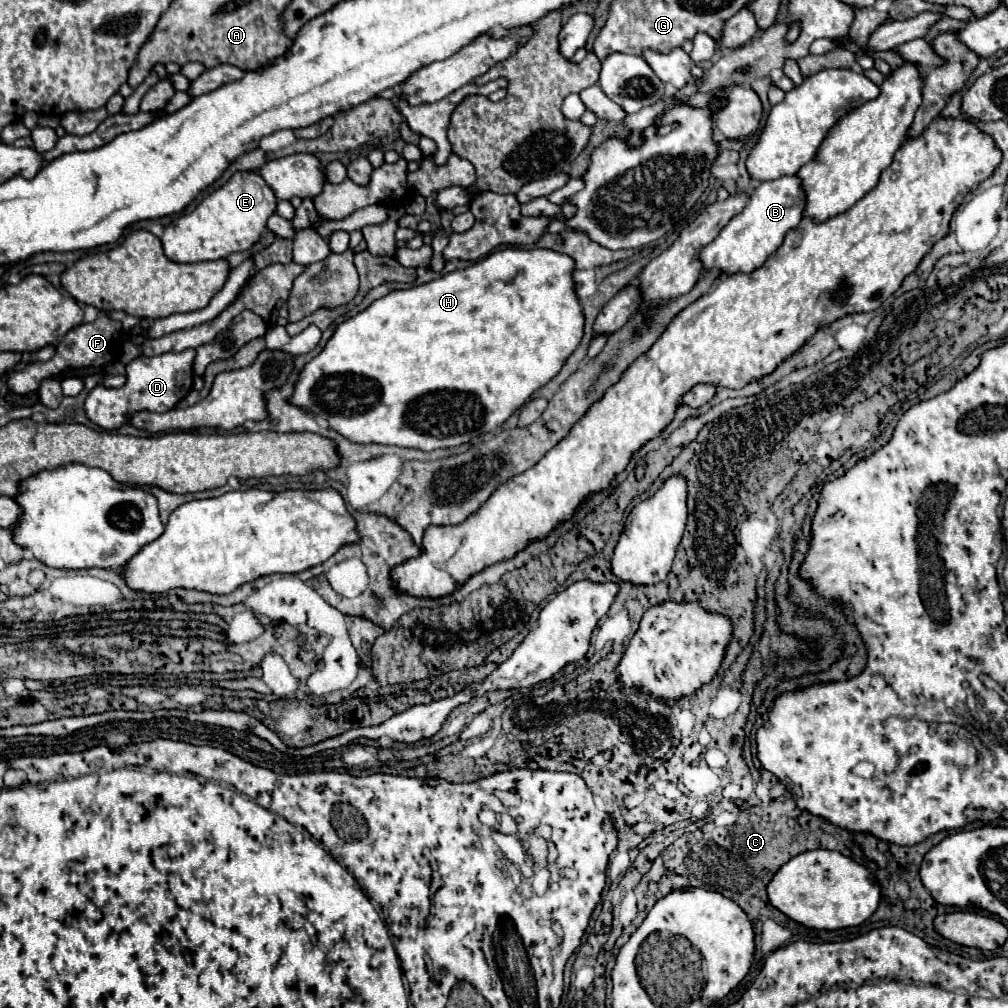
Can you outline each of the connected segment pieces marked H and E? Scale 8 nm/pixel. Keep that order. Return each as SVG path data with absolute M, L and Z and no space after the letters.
M502 249L490 253L488 257L480 259L478 263L462 271L446 273L434 281L410 289L390 291L388 295L376 299L364 311L336 325L324 349L302 367L288 403L314 415L318 421L324 419L330 429L334 429L352 443L380 443L380 445L432 451L440 447L456 447L468 443L476 435L490 433L492 429L502 425L516 409L520 409L536 389L546 385L562 369L564 361L578 347L584 329L584 315L580 309L580 301L574 293L572 271L574 271L574 261L570 257L564 257L564 253L552 253L550 249Z
M234 173L228 183L206 195L194 211L180 215L170 225L166 225L160 241L166 257L176 263L226 259L228 255L246 251L254 243L258 243L262 233L266 231L266 221L274 211L274 191L264 183L258 173Z

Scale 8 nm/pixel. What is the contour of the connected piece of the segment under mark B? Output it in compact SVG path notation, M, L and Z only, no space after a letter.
M798 175L778 177L774 181L762 181L748 199L748 205L742 213L730 219L730 223L718 233L718 237L702 249L702 263L706 269L720 269L722 275L732 275L738 271L750 273L758 269L770 253L774 253L784 235L790 229L796 229L800 219L804 217L806 195L802 189L802 181Z

